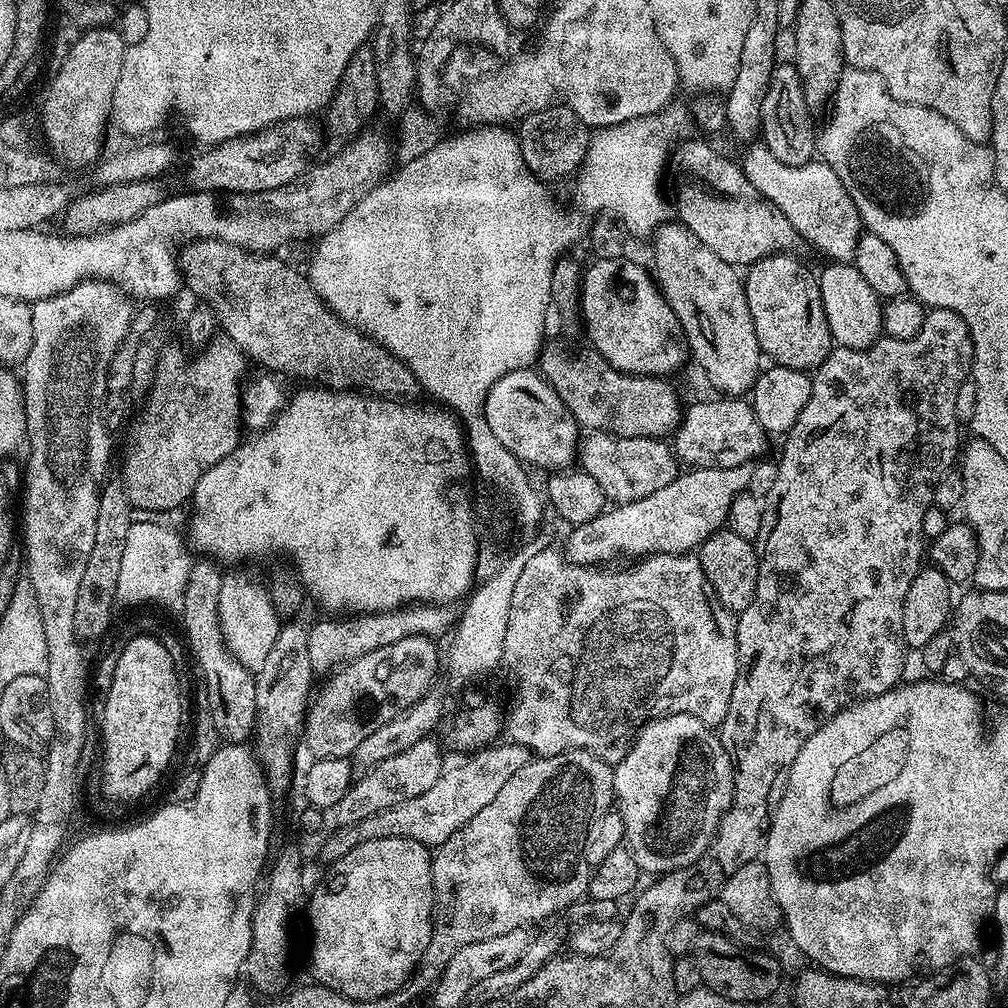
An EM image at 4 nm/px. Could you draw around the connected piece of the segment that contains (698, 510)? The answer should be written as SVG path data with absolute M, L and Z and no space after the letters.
M743 464L742 466L726 466L725 468L702 468L699 466L693 467L691 470L681 471L680 475L676 477L674 482L670 482L670 486L662 486L662 490L654 490L654 494L650 494L646 498L642 498L638 502L626 502L625 504L618 504L609 507L601 516L594 518L585 524L577 524L573 527L566 537L566 556L573 564L587 564L589 566L608 566L616 560L619 556L632 556L628 558L643 558L646 556L653 556L661 552L662 554L682 554L683 552L695 553L700 547L700 543L706 538L710 538L710 534L714 534L719 528L725 527L728 523L728 511L730 510L730 502L734 502L734 498L741 495L747 489L750 482L750 470L752 464Z

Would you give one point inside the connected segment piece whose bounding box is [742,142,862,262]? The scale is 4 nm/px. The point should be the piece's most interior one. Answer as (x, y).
(812, 197)

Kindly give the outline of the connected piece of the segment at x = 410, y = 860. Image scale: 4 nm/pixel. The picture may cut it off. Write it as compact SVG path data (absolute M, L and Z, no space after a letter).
M380 838L377 841L364 842L355 846L344 857L327 865L328 873L320 880L316 889L311 889L306 900L306 916L308 912L308 928L312 931L312 972L315 983L323 984L325 988L340 992L351 1000L373 1000L389 996L392 992L404 987L408 977L420 966L424 959L424 952L430 942L432 933L432 913L434 911L434 897L432 895L432 852L422 842L412 841L410 838Z

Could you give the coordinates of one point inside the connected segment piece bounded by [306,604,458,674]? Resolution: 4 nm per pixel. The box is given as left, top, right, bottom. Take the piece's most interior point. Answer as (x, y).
(331, 644)

